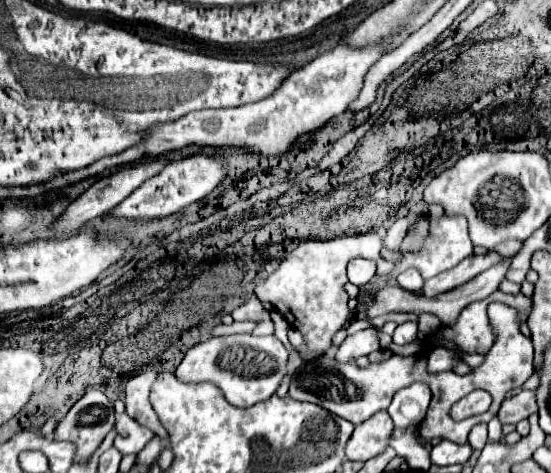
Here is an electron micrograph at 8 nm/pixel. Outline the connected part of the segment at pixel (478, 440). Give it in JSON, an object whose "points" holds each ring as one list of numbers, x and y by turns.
{"points":[[479,423,469,433,469,445,473,449,483,449,487,443,487,423]]}

